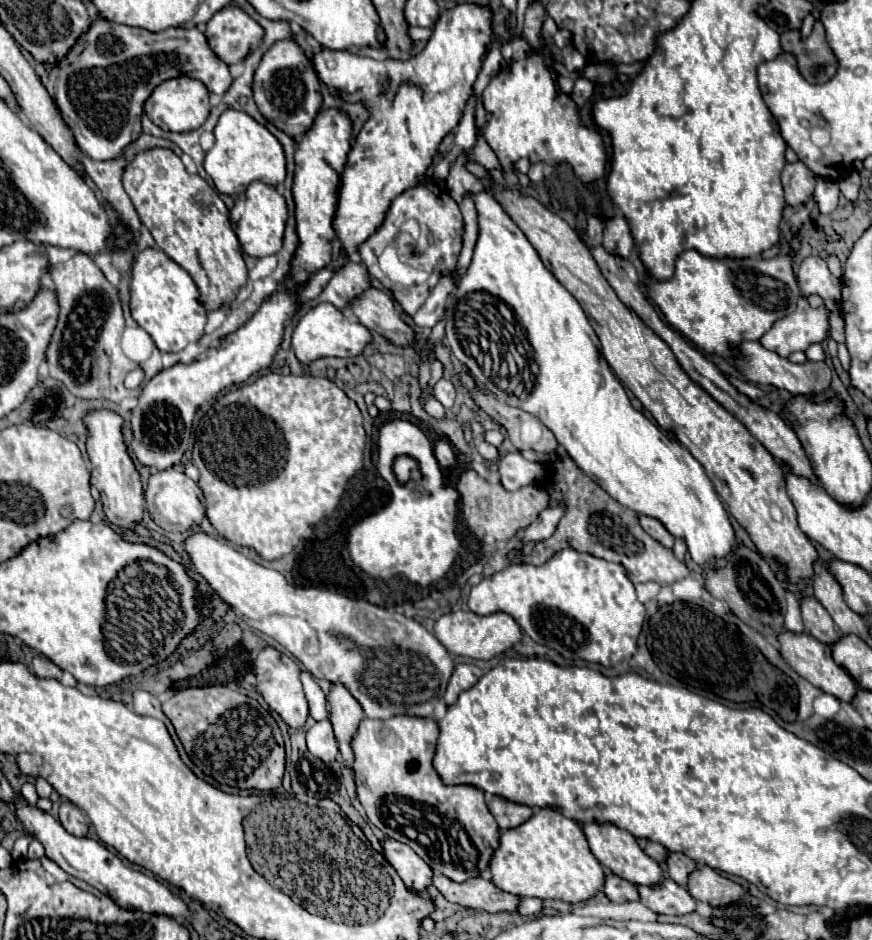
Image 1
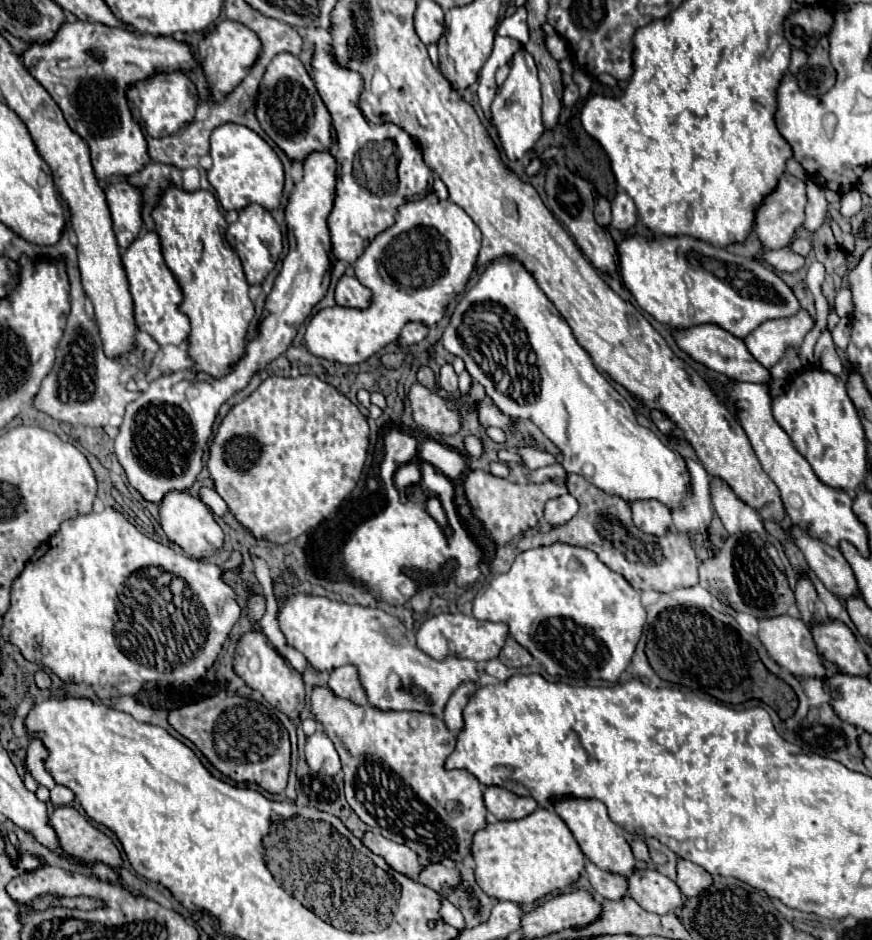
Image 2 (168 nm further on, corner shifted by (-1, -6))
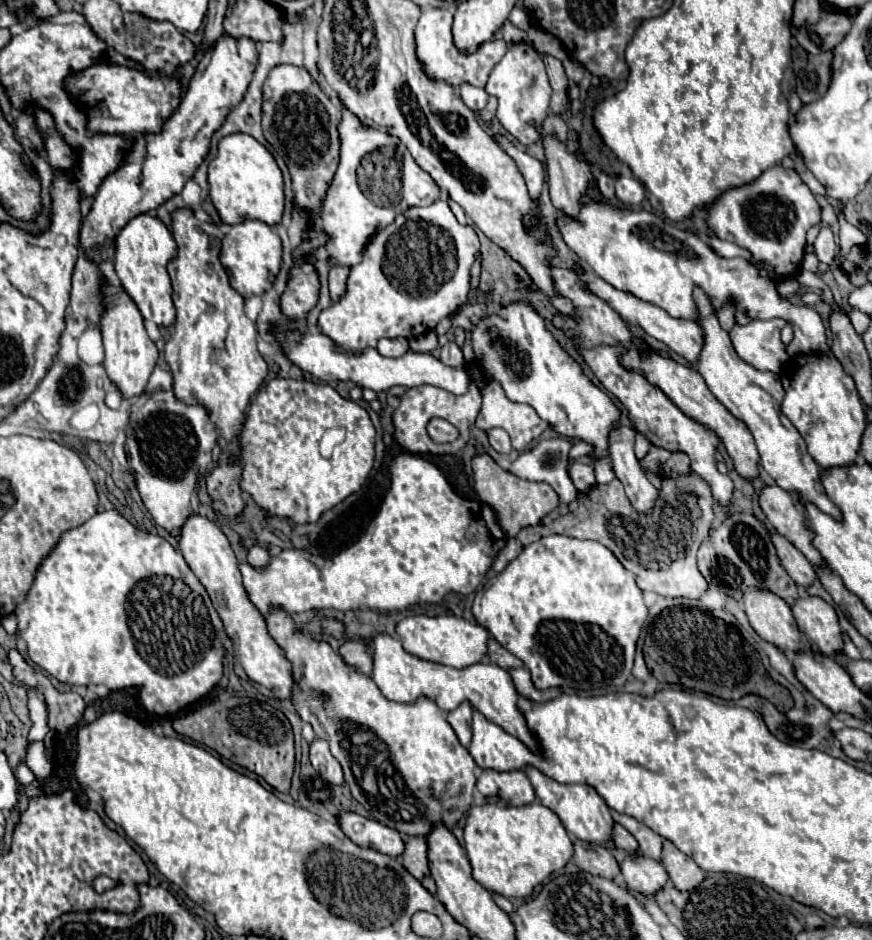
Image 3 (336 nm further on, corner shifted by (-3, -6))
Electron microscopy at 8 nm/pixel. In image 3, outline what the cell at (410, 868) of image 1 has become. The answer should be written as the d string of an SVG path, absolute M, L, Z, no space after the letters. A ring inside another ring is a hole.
M343 813L339 823L345 835L359 847L371 847L389 857L401 857L405 851L403 837L397 831L383 827L375 819L365 819L357 813Z

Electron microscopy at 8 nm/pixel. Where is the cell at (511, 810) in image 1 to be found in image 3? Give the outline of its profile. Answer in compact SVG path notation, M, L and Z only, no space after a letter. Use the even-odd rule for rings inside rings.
M481 771L477 779L477 789L485 797L499 797L507 805L519 807L535 801L533 785L529 783L523 771L497 773L497 771Z

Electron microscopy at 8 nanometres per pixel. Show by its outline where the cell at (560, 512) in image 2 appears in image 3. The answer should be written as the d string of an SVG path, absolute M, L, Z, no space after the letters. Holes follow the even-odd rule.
M563 437L539 441L531 451L521 453L507 471L521 479L549 483L559 495L559 501L563 505L569 505L577 495L577 489L567 475L569 447L571 443Z

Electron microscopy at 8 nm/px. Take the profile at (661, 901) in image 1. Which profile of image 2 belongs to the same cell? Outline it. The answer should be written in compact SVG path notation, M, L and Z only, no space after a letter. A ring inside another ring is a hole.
M637 867L629 877L629 895L645 909L657 915L671 913L683 905L683 895L675 881L657 869Z

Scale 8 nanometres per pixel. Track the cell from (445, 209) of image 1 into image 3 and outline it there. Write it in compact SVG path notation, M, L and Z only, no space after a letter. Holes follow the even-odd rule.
M437 199L429 207L409 207L407 213L395 217L391 225L377 231L363 251L363 261L351 267L347 281L347 293L339 303L323 309L319 315L319 329L327 335L337 351L359 355L367 349L375 349L383 337L419 337L433 331L439 321L455 313L469 295L471 289L471 265L479 251L479 237L473 225L461 225L445 199Z

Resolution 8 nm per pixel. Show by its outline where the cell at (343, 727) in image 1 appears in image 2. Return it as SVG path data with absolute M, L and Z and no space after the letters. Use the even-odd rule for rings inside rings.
M353 665L333 669L329 687L335 691L335 695L351 699L353 703L359 703L359 705L367 703L367 695L365 695L365 689L361 687L357 667L353 667Z

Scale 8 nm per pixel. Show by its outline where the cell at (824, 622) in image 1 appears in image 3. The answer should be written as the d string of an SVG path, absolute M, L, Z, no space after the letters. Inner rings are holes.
M773 533L771 535L775 547L777 547L777 555L781 559L781 565L785 567L785 571L791 575L791 579L801 587L801 589L807 589L815 579L817 579L817 573L813 569L813 565L805 559L805 555L795 549L787 539L783 539L781 535Z

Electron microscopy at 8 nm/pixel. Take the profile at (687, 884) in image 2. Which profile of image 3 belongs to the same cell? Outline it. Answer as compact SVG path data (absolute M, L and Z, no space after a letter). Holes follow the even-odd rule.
M671 841L663 843L663 867L679 891L693 891L705 879L705 871Z

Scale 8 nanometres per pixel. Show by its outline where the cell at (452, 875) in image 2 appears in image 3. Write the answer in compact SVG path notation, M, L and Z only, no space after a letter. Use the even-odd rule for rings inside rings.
M407 839L405 853L401 855L401 863L419 881L423 881L425 877L431 877L425 839Z

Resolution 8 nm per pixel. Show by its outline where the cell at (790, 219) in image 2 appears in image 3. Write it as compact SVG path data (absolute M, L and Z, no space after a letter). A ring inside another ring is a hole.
M777 165L777 167L767 169L753 183L723 193L719 197L719 201L715 201L711 207L707 207L707 221L719 239L725 239L725 241L731 241L731 243L737 243L737 245L749 249L755 265L757 265L757 261L765 261L765 263L773 265L773 269L779 277L791 277L791 275L797 275L801 269L801 259L805 255L805 233L809 227L817 225L821 221L821 211L819 211L817 199L813 197L809 187L801 181L801 177L793 169L785 169L785 167Z

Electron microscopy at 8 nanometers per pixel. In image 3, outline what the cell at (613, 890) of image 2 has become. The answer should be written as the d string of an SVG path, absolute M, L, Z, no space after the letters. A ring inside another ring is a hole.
M575 841L573 863L581 871L587 871L595 877L603 877L603 879L611 879L611 881L621 873L619 863L615 861L615 857L611 855L609 849L591 845L591 843L583 843L583 841Z

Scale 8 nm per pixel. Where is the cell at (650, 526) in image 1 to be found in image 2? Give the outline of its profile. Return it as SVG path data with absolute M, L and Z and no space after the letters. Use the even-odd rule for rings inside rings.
M635 499L631 503L635 525L649 535L663 535L671 529L671 511L657 499Z

